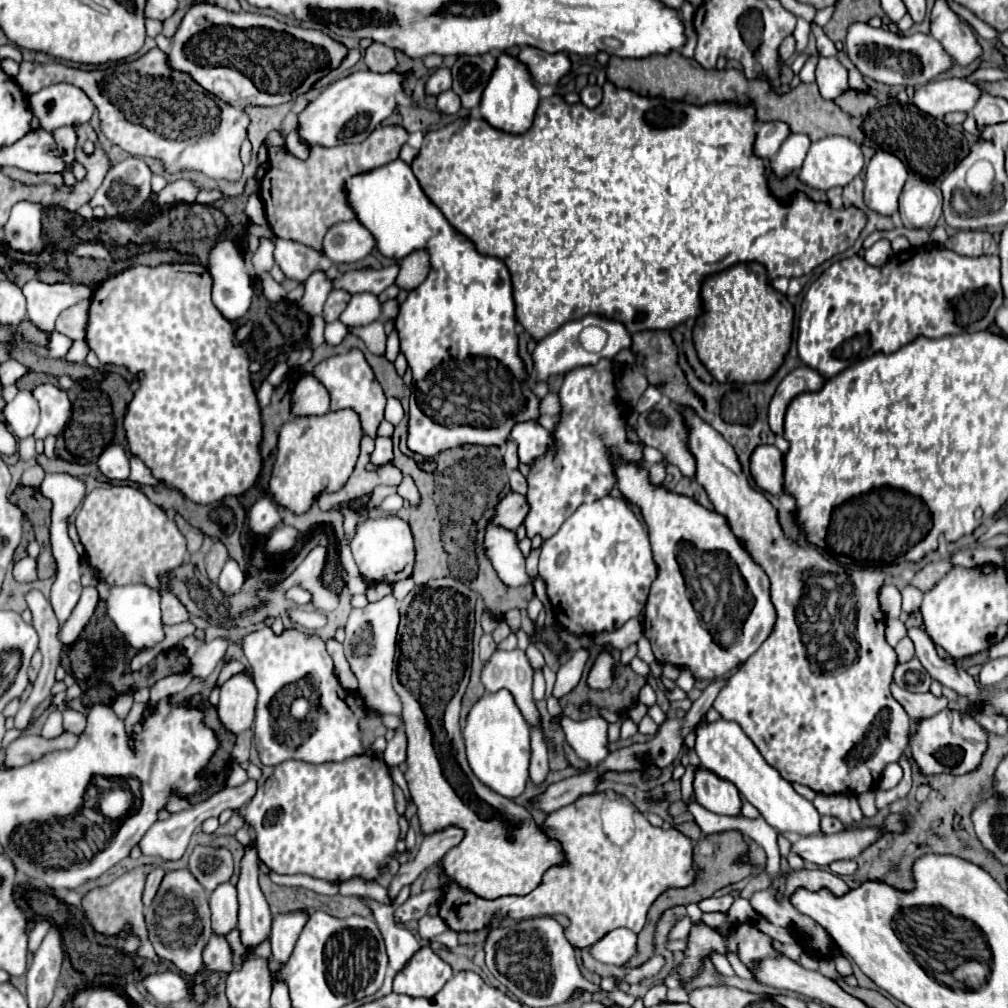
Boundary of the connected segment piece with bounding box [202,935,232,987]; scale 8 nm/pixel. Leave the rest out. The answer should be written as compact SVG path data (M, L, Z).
M212 935L210 941L204 945L204 961L208 963L208 967L214 971L212 975L212 987L216 987L216 981L218 981L218 975L222 971L232 971L232 953L230 953L230 947L224 939L220 939L220 935Z

